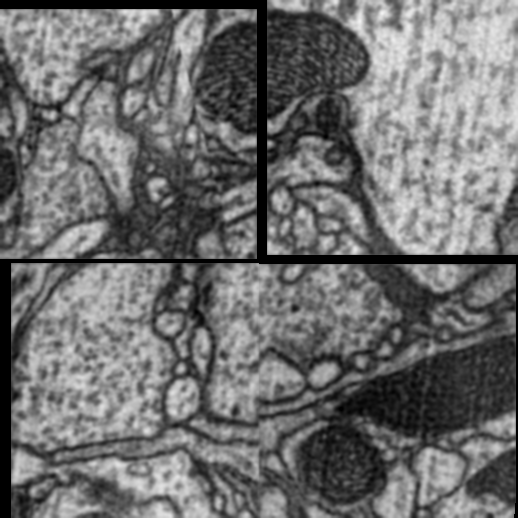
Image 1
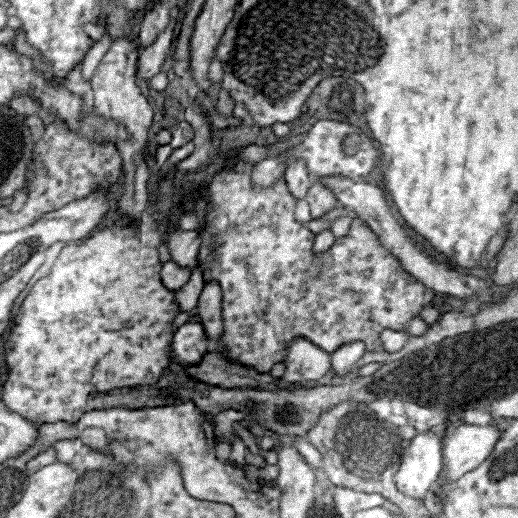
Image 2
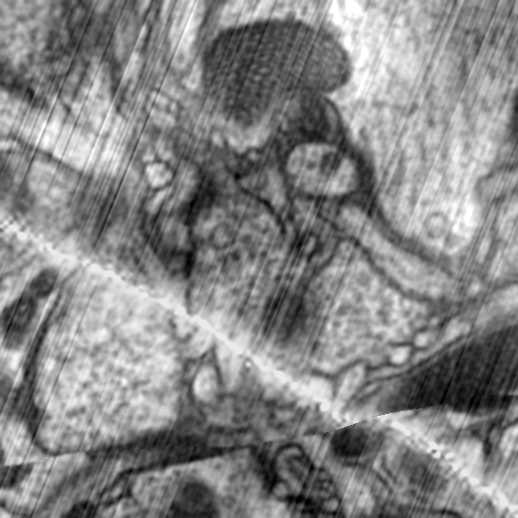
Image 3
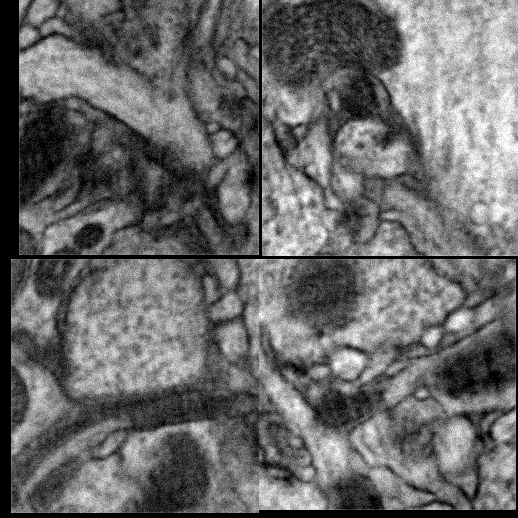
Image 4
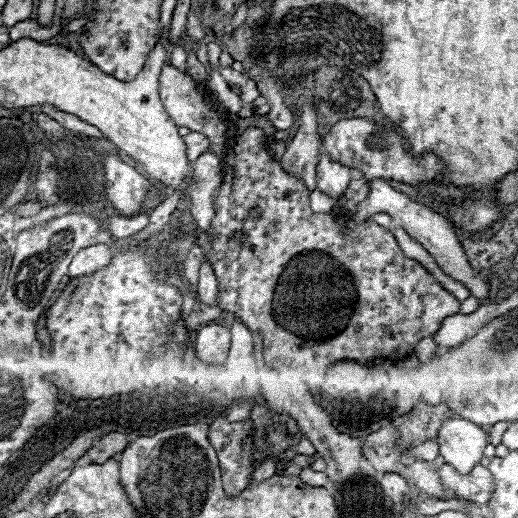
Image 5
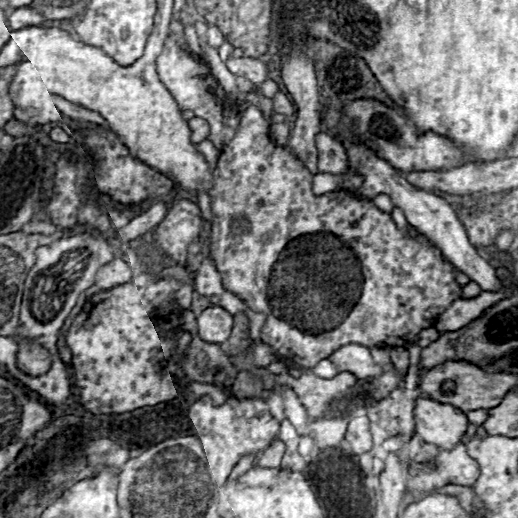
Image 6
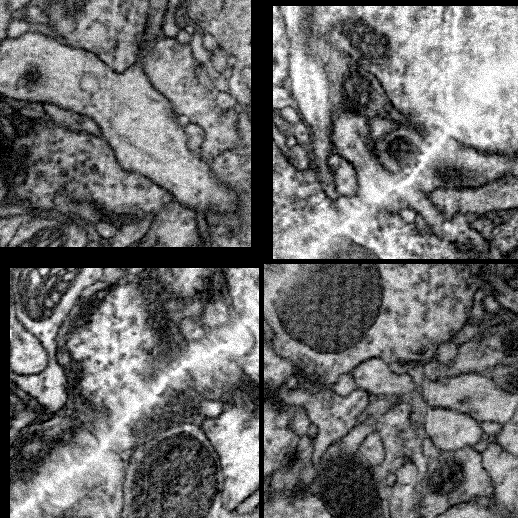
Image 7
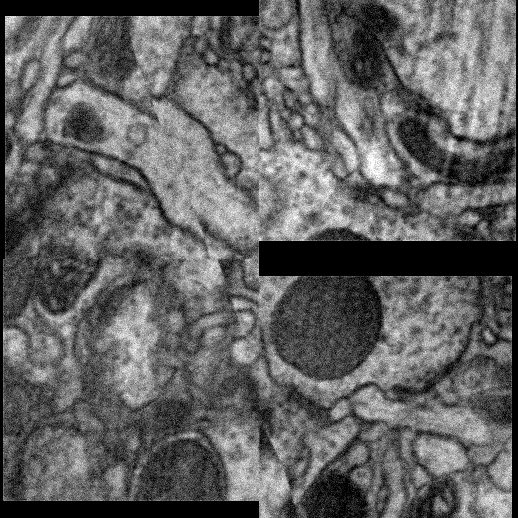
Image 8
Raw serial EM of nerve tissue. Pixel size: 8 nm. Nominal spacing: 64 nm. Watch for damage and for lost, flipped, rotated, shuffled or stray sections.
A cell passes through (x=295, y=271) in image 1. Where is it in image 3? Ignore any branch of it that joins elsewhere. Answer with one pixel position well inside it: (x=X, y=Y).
(x=319, y=258)

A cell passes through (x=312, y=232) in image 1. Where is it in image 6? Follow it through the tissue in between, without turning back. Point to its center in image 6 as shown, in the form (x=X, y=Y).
(x=332, y=154)

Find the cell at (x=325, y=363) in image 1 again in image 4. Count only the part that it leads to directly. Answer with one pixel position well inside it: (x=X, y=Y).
(x=379, y=361)

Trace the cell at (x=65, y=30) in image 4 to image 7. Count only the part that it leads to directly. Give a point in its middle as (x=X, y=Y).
(x=19, y=27)

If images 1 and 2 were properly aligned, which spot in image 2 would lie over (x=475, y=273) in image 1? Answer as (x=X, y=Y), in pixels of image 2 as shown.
(x=501, y=252)

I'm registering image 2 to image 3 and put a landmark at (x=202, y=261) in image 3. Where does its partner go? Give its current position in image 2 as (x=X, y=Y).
(x=212, y=225)

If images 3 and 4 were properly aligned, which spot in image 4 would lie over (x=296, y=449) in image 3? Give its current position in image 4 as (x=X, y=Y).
(x=275, y=415)

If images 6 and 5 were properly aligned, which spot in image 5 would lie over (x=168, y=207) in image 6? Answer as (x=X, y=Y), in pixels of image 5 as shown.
(x=166, y=222)

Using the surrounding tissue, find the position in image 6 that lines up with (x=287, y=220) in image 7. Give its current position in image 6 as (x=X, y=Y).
(x=270, y=195)

